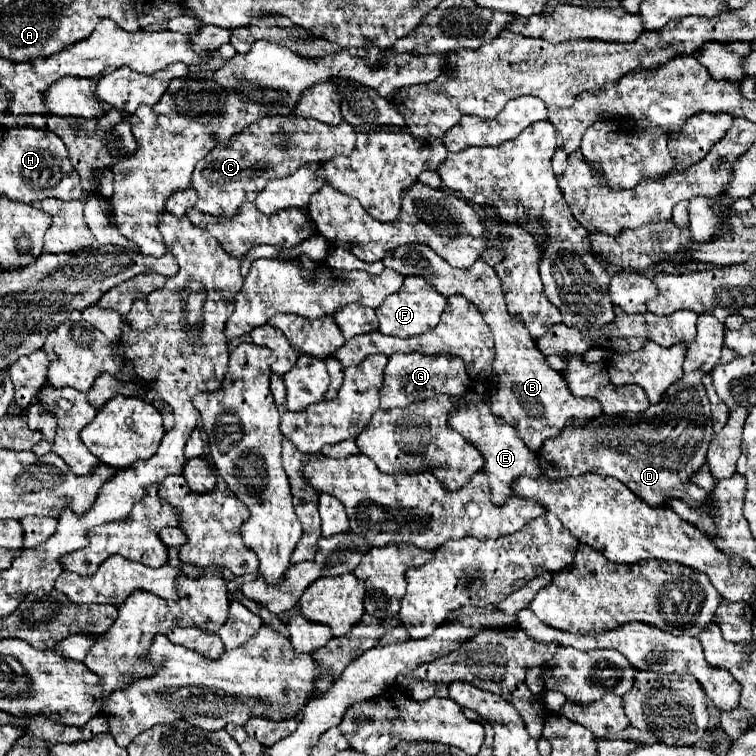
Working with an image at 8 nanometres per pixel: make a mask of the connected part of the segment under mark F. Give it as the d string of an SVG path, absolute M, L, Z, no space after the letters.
M409 276L405 278L401 290L397 294L391 294L385 298L385 302L377 308L379 318L379 332L391 334L391 336L417 336L423 334L439 324L439 316L445 308L447 300L441 298L441 294L435 294L433 286L429 286L423 278Z

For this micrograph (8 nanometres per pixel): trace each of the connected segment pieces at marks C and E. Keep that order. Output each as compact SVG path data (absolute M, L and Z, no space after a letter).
M265 116L261 122L249 126L249 130L243 130L221 146L215 146L209 156L197 162L191 182L191 188L199 196L195 208L203 214L231 218L239 214L245 202L253 202L269 180L291 176L297 168L309 162L323 164L337 154L349 156L355 148L355 140L357 132L347 122L341 122L339 126L325 126L323 122L313 122L311 118Z
M467 392L463 408L451 412L449 426L453 430L457 430L463 438L467 438L475 448L481 450L481 454L485 458L485 472L489 474L489 480L491 480L491 500L497 506L503 506L505 500L513 496L513 484L517 478L521 478L521 476L539 478L543 474L541 466L537 462L537 454L533 454L521 442L517 430L513 430L513 426L509 426L505 420L491 414L489 396L481 396L477 392Z

